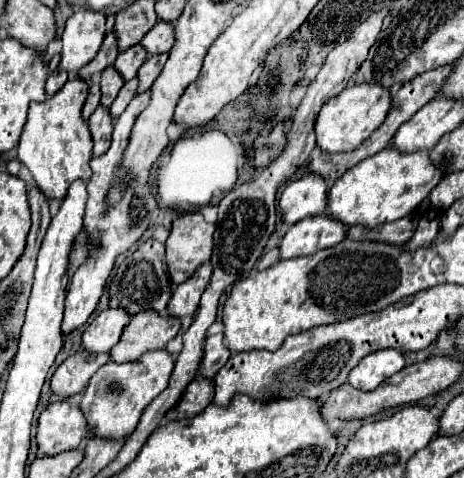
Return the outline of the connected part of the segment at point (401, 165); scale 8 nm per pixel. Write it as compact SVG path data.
M384 148L352 166L334 182L328 194L328 214L346 226L366 224L368 228L374 228L384 222L394 222L412 214L442 178L444 172L432 164L428 150L402 154L396 148Z

